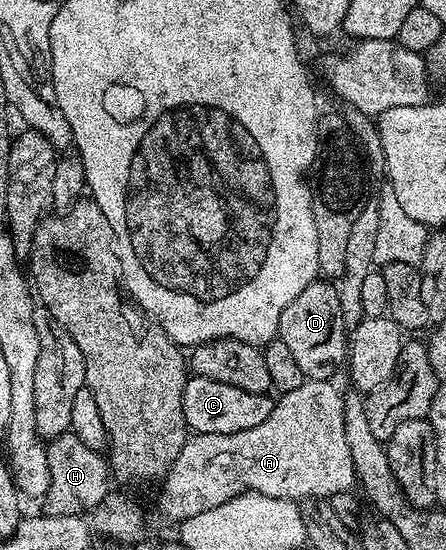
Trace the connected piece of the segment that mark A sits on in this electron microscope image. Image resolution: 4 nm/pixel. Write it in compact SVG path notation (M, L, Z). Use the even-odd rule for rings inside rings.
M304 380L301 387L297 387L297 391L289 391L282 394L275 401L273 411L269 411L269 419L265 419L265 423L259 424L257 427L249 427L249 431L237 431L233 435L209 435L208 433L196 433L188 436L185 447L181 447L181 455L177 455L177 459L167 469L165 476L162 478L163 486L159 489L159 509L174 523L181 523L185 519L193 515L199 515L206 511L217 507L221 503L225 503L233 497L246 494L250 491L252 494L265 497L275 496L277 499L285 499L286 501L302 502L302 497L307 499L328 499L335 492L345 492L354 490L357 485L357 476L355 474L355 464L353 463L353 455L349 451L349 443L345 439L345 407L343 406L344 394L339 393L339 389L335 383L331 381L312 381Z

